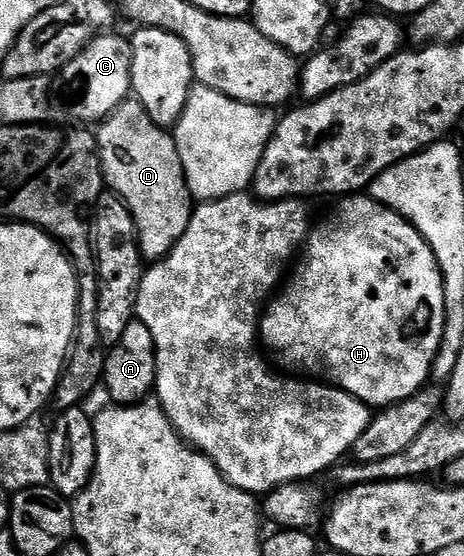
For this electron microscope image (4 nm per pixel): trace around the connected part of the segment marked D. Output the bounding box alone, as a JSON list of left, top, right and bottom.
[96,98,192,262]

